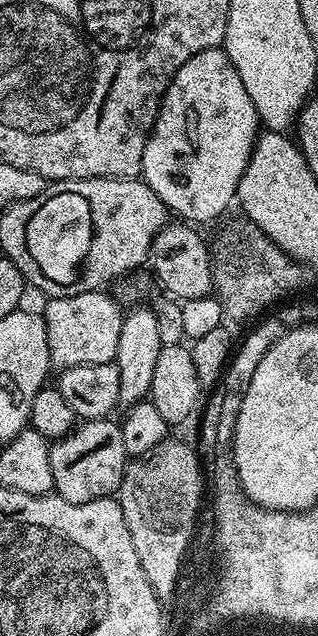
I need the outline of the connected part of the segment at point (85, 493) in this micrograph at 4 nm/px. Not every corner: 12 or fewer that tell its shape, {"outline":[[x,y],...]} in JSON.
{"outline":[[89,419],[50,448],[55,493],[88,503],[118,491],[121,425]]}

